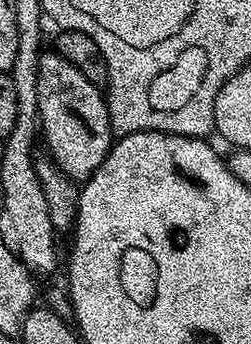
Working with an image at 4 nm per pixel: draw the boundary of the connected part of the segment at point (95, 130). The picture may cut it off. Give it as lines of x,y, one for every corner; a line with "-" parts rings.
53,51
43,52
42,58
40,59
40,75
36,79
36,95
38,96
38,120
40,122
40,133
44,138
44,145
46,145
50,150
48,150
49,156
57,163
61,169
72,178
73,181
79,183
85,182
87,179
94,174
96,170
100,167
100,163
104,163
104,159
110,154
110,146
112,144
112,134
110,131
110,112
106,106
106,98
104,96
103,90
99,86
94,85
89,81
86,76
83,75
76,67
72,67
72,63
68,63
61,57
60,54

